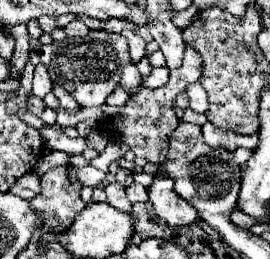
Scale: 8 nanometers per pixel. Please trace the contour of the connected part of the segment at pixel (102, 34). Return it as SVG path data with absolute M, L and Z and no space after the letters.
M106 30L90 32L82 40L62 40L40 46L40 60L48 68L48 74L54 84L62 86L66 92L74 96L74 100L84 106L102 106L106 96L118 86L122 68L126 68L130 60L128 40L124 36L110 34Z

